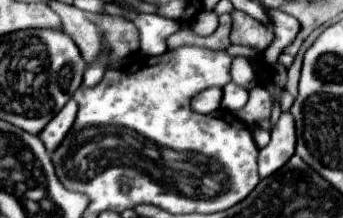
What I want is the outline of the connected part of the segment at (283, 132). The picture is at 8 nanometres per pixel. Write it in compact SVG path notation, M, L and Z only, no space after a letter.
M282 112L280 120L272 128L270 144L264 146L258 154L258 174L260 174L260 178L270 176L280 166L284 166L286 160L294 154L294 146L296 146L296 130L294 130L292 114Z

